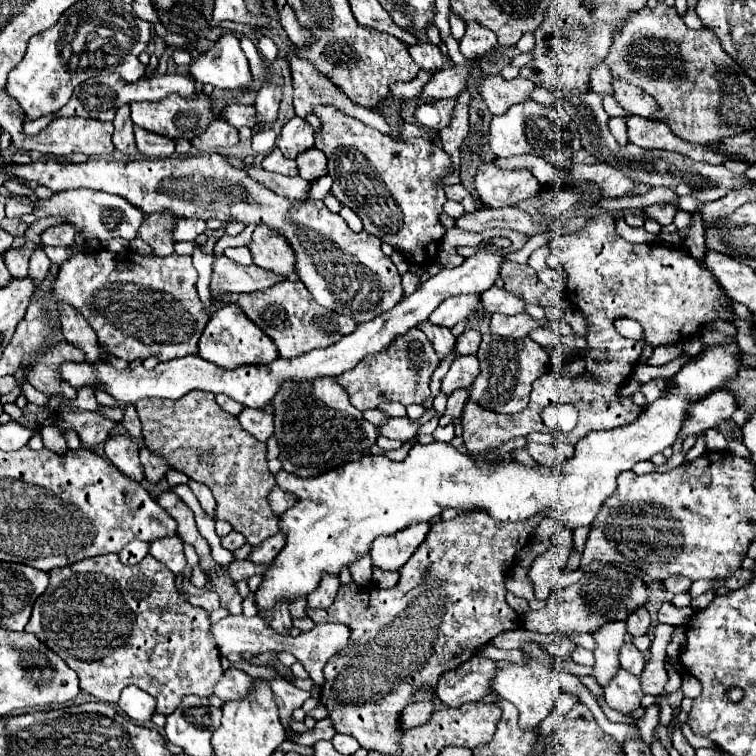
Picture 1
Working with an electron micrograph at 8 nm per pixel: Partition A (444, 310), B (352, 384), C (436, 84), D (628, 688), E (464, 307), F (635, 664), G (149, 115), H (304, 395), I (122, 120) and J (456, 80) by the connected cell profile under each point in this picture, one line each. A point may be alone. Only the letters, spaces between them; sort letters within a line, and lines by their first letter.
A E
B
C J
D
F
G
H
I

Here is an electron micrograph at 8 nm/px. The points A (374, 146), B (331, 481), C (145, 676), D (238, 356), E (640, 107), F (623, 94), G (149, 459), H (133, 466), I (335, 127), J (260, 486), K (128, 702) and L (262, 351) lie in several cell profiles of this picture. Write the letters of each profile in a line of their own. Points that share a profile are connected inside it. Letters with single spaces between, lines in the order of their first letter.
A I
B
C
D L
E F
G
H
J
K

